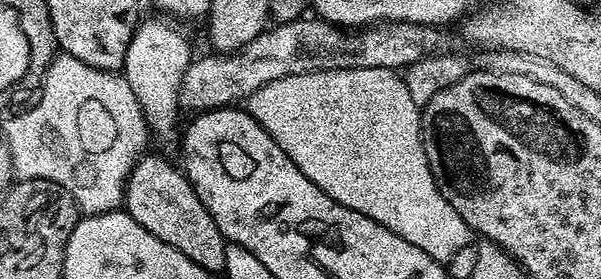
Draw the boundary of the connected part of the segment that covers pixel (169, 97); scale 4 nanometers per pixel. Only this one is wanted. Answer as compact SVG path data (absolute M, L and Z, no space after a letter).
M162 17L157 18L143 18L134 30L134 36L128 45L124 74L128 85L132 85L132 93L136 93L140 101L147 128L153 134L155 131L162 139L170 139L174 135L174 130L175 135L179 130L178 86L188 69L192 52L189 41L173 27L175 26L173 22Z

